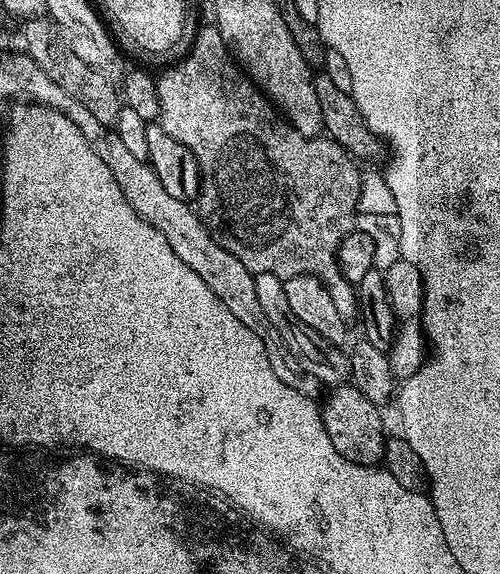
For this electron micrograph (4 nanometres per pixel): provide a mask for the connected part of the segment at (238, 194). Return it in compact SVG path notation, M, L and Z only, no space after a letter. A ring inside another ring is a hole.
M214 23L201 26L199 34L195 37L195 42L191 45L191 54L180 65L175 65L172 69L165 70L163 78L161 76L158 78L157 99L159 100L157 124L166 133L173 135L173 139L177 139L177 143L185 143L185 147L189 147L189 151L193 151L193 155L199 160L201 188L197 198L197 212L199 220L211 232L211 237L214 241L221 243L221 247L225 247L225 251L229 251L229 255L237 255L237 259L241 259L241 263L245 263L245 267L250 273L268 273L284 279L293 275L312 273L314 277L318 277L322 281L323 286L329 291L329 295L333 295L333 303L337 306L341 319L348 323L354 322L359 315L357 289L352 282L347 280L339 264L337 246L345 236L344 230L356 224L357 210L360 208L360 206L358 207L359 169L355 166L357 164L356 158L348 153L342 145L332 141L330 137L326 135L303 137L301 131L297 131L290 125L281 116L278 108L260 92L255 82L237 64L231 52L228 51L227 44L221 39L221 31Z

